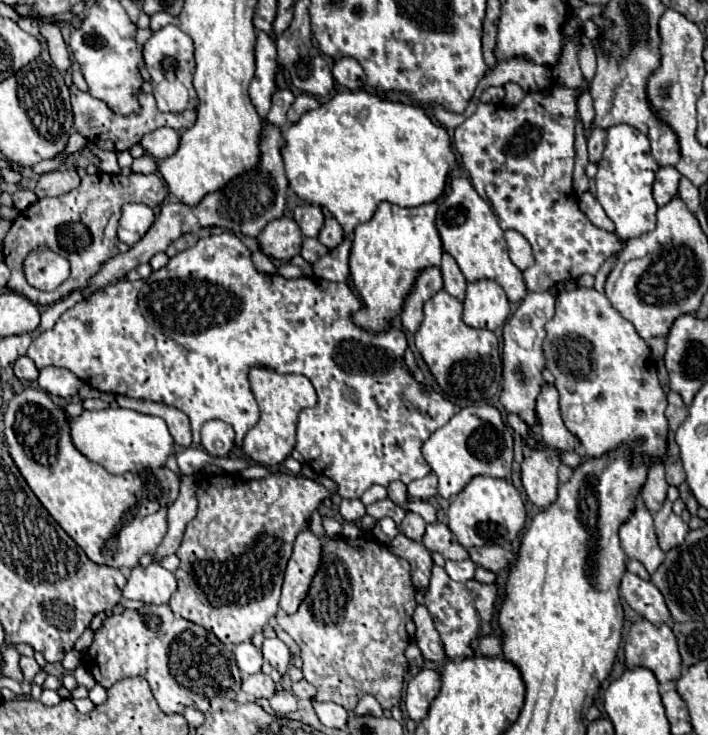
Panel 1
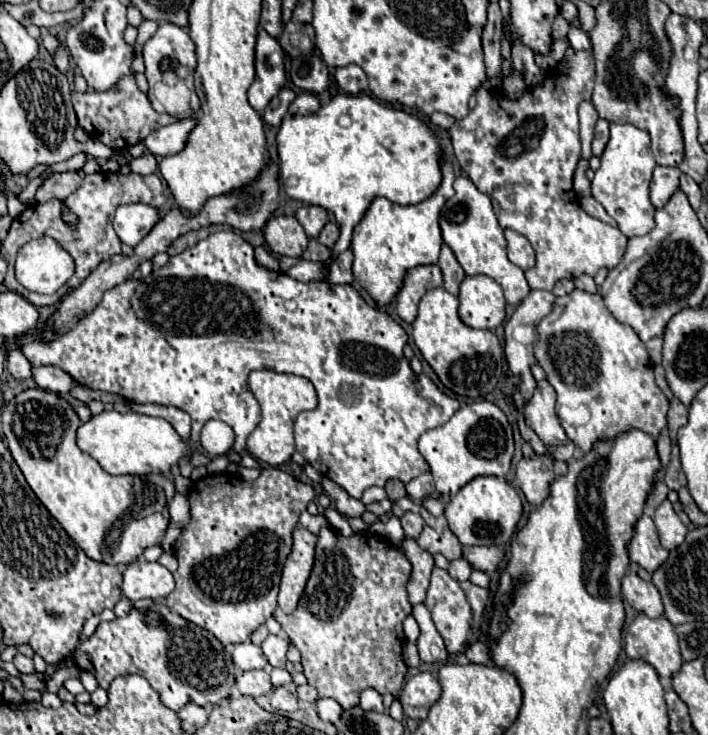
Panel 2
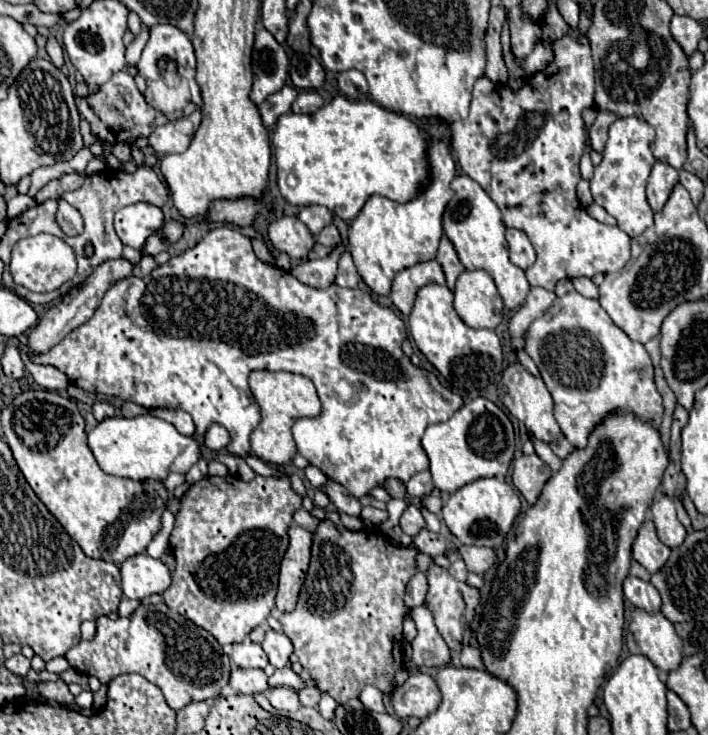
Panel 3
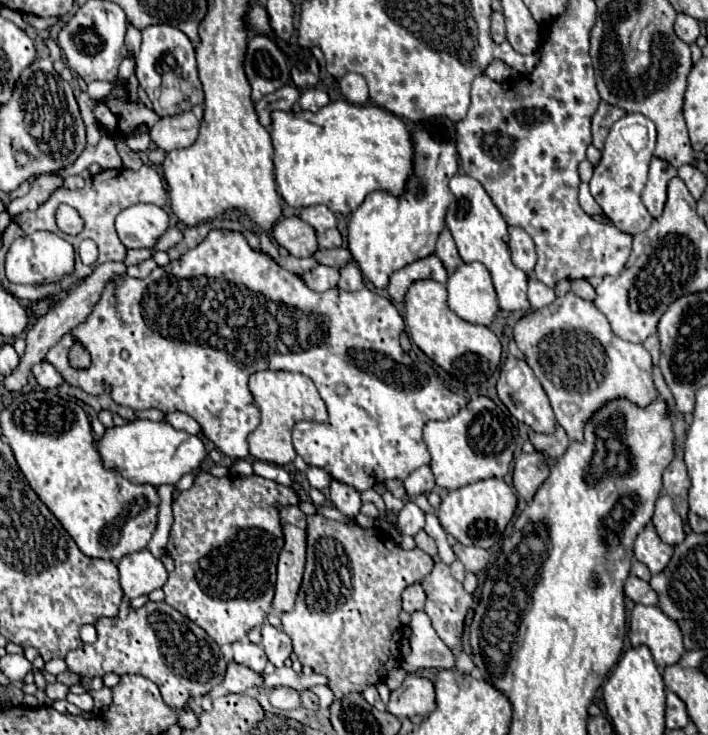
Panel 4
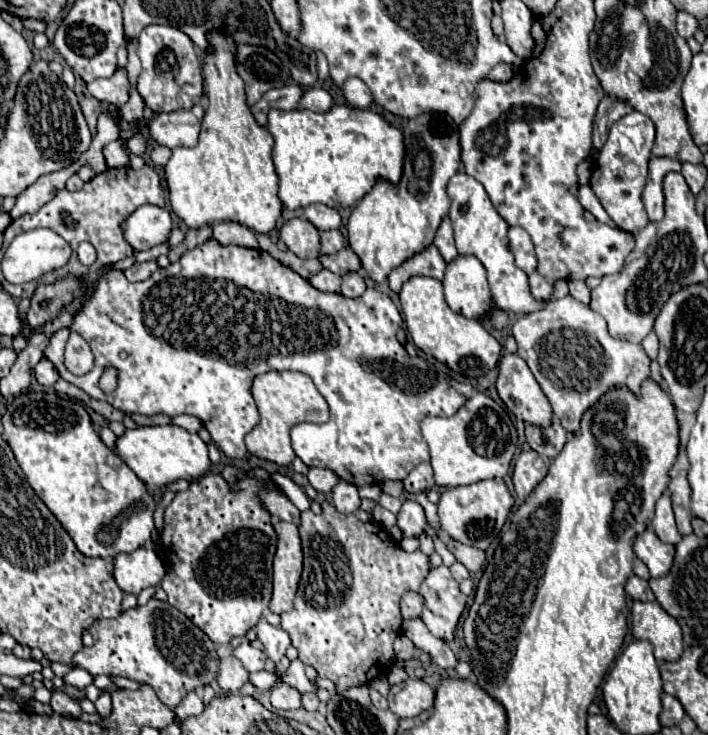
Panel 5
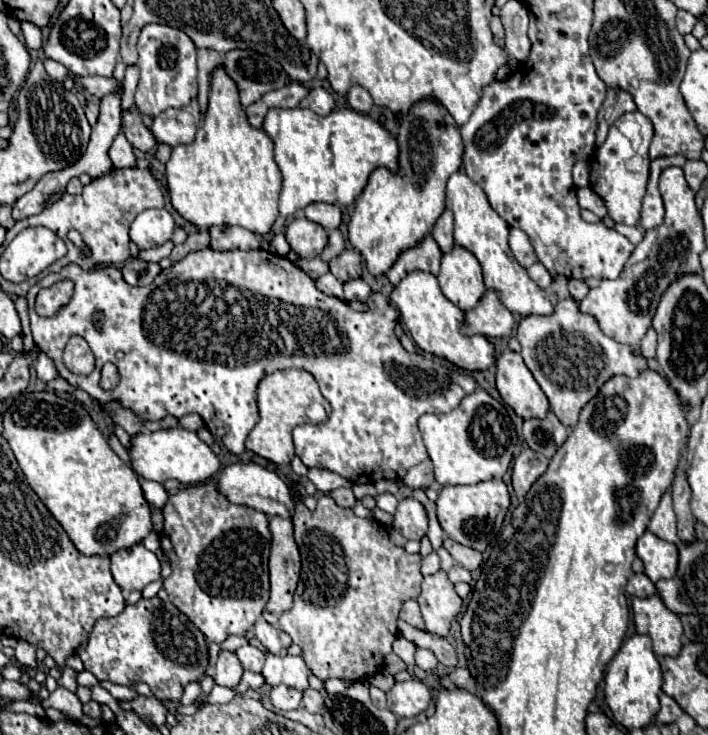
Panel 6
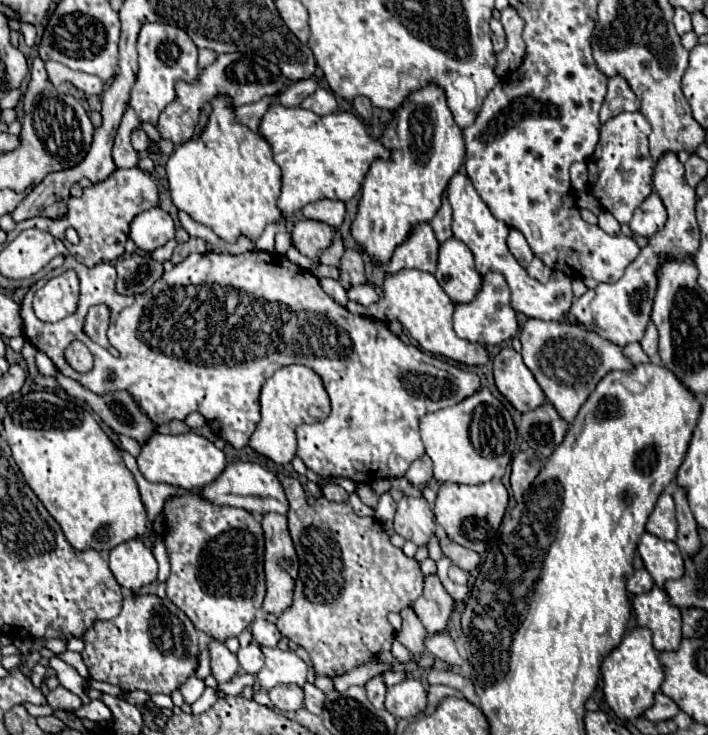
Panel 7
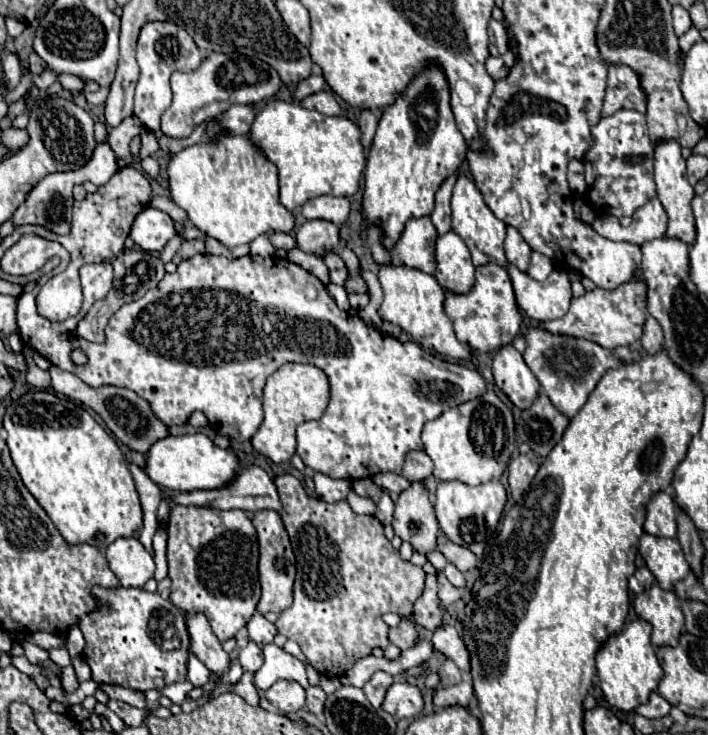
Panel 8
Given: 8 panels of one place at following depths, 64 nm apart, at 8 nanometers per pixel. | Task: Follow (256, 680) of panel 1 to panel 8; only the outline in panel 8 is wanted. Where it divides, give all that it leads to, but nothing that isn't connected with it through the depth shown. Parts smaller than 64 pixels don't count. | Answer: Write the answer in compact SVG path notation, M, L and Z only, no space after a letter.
M202 614L186 616L186 620L190 634L190 652L196 654L208 666L208 670L220 678L232 666L230 654L222 648L222 642L212 634L210 624Z

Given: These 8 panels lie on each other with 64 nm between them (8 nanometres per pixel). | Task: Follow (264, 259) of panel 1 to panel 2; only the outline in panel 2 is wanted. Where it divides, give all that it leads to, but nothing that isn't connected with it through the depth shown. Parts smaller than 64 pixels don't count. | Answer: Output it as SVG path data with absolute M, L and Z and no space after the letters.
M258 246L256 250L256 262L260 264L260 266L264 266L264 268L268 268L268 270L280 270L280 266L278 266L278 260L264 248L264 246Z

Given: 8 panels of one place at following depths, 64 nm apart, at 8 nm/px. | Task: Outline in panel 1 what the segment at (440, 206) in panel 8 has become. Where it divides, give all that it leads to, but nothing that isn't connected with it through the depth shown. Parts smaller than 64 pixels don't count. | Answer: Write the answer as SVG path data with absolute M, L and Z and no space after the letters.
M444 252L442 256L442 276L444 276L444 290L452 296L456 296L458 300L464 300L464 294L466 294L466 278L462 276L458 264Z

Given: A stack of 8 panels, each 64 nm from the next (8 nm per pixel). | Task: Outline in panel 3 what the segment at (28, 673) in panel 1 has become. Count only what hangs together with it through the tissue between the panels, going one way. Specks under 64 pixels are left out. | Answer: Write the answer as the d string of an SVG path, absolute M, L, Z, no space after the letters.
M16 654L12 658L6 660L6 668L12 672L12 674L18 674L18 676L26 676L28 670L30 670L30 660L22 654Z

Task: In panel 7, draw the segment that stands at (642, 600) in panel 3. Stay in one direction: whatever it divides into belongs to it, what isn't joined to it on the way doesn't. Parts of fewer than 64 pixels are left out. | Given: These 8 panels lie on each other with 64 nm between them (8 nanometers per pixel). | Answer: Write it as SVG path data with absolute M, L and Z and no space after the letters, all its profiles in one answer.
M636 570L634 576L632 576L632 578L628 580L628 584L626 584L628 592L634 594L634 596L646 594L648 590L652 590L652 586L654 586L654 580L652 580L652 576L650 576L646 570Z

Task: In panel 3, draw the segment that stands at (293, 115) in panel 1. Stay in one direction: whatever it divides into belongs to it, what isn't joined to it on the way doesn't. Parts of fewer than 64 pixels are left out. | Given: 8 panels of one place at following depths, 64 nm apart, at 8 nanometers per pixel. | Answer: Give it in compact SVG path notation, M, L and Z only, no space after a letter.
M304 90L304 92L300 92L298 98L296 98L296 108L298 108L302 114L316 112L322 104L324 104L324 100L322 100L322 96L320 96L316 90Z

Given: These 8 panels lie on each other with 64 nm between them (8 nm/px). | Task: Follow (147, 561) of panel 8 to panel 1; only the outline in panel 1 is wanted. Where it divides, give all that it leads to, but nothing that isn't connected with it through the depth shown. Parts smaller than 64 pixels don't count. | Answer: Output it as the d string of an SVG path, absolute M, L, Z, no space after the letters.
M150 564L146 568L136 566L122 590L124 598L140 600L144 604L166 604L178 590L176 576L162 568L160 564Z

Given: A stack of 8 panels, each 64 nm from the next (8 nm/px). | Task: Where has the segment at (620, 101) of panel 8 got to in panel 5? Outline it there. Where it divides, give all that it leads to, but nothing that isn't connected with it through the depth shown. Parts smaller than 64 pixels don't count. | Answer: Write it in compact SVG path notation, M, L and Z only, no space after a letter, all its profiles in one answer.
M602 98L600 106L598 106L598 112L596 112L596 118L594 118L594 148L600 150L600 146L604 146L606 138L608 138L608 128L620 120L622 116L630 114L632 108L628 104L622 104L618 100L612 100L612 98Z

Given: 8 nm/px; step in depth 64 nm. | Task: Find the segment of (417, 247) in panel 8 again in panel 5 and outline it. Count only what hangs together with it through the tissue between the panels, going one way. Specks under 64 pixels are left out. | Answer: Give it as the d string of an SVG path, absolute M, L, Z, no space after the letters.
M430 246L424 252L412 256L410 260L406 260L396 270L392 270L390 276L388 276L388 284L390 284L392 292L400 294L400 286L404 282L408 282L408 278L412 278L412 276L430 276L430 278L442 280L444 278L444 270L446 270L444 258L436 250L436 246Z

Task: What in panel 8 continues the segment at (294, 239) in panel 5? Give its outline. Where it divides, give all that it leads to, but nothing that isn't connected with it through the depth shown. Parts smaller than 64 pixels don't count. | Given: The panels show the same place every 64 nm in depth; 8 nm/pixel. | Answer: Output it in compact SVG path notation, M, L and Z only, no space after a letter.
M306 220L296 230L296 244L306 254L322 256L324 252L336 248L338 240L338 228L328 220Z

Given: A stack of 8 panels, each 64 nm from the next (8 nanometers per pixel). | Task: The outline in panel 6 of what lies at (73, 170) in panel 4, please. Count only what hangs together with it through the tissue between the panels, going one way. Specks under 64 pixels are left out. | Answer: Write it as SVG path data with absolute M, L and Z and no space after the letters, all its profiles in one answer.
M118 134L114 138L114 142L112 142L110 150L108 150L108 156L110 156L114 168L128 168L128 166L134 166L134 162L136 162L132 146L122 134Z

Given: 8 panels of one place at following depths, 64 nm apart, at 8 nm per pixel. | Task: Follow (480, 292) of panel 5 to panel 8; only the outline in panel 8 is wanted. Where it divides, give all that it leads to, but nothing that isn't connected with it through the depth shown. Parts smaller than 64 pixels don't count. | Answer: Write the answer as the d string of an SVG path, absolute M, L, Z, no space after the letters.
M452 230L436 240L436 272L438 284L452 294L468 294L476 282L476 268L464 246L464 240Z

